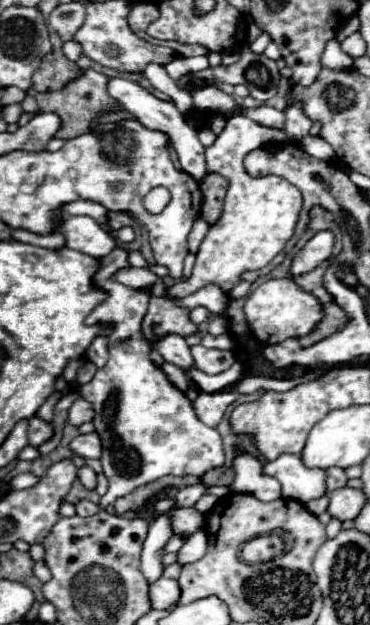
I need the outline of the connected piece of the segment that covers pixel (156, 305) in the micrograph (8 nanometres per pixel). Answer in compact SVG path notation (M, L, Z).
M151 296L141 332L143 338L153 344L153 340L159 340L165 334L181 334L181 336L195 334L197 326L189 320L187 308L177 308L169 298Z

